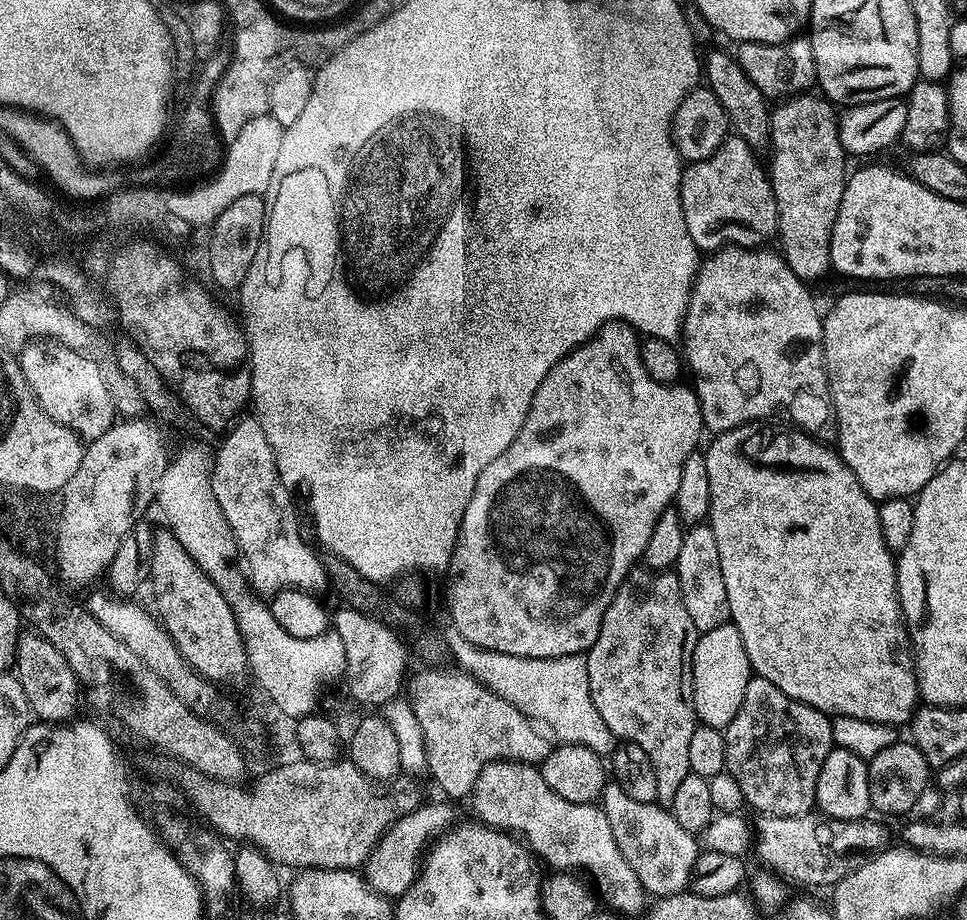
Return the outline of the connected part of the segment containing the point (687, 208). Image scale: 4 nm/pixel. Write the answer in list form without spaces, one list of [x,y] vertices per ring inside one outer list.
[[[730,134],[710,154],[710,158],[693,160],[684,168],[680,183],[680,201],[682,214],[686,218],[686,230],[690,230],[690,238],[694,238],[697,249],[719,250],[725,246],[739,246],[741,248],[755,248],[767,245],[768,239],[777,235],[776,223],[778,210],[772,189],[769,173],[760,165],[757,153],[738,135]]]

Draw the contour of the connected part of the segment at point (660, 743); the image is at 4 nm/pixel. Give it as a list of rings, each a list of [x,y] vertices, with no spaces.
[[[640,570],[629,575],[616,592],[616,599],[602,618],[598,638],[586,653],[594,710],[602,714],[602,722],[610,726],[617,738],[646,750],[658,785],[656,798],[664,806],[671,805],[679,784],[690,774],[690,738],[698,723],[692,705],[692,655],[697,635],[686,602],[682,602],[675,571]]]

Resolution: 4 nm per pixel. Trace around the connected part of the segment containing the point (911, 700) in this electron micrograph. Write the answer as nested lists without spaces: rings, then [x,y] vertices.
[[[753,422],[743,424],[734,430],[726,430],[713,435],[712,445],[706,448],[704,452],[704,461],[706,462],[706,475],[710,477],[710,510],[708,511],[707,523],[714,530],[714,542],[718,542],[718,562],[722,562],[722,578],[726,582],[726,598],[730,602],[728,611],[730,623],[742,634],[742,646],[746,646],[746,654],[752,663],[752,671],[757,676],[766,678],[766,682],[774,682],[782,694],[802,702],[806,706],[814,706],[814,710],[824,712],[829,718],[838,716],[849,716],[850,718],[866,718],[866,722],[882,722],[893,726],[907,725],[912,719],[913,712],[918,707],[918,689],[916,686],[916,666],[914,663],[914,653],[912,650],[912,641],[908,638],[908,627],[904,624],[904,616],[900,612],[900,599],[896,593],[896,560],[892,549],[886,546],[882,538],[882,526],[878,522],[878,504],[877,501],[869,498],[862,490],[858,478],[844,464],[844,459],[840,456],[835,447],[827,448],[824,444],[819,444],[815,435],[809,434],[799,427],[787,426],[788,428],[779,428],[776,422]]]

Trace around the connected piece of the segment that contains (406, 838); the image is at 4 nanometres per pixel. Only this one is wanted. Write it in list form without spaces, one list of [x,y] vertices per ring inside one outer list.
[[[427,804],[397,818],[387,832],[377,840],[376,845],[372,848],[372,853],[368,855],[367,862],[362,866],[362,876],[368,881],[368,887],[385,898],[398,898],[412,885],[416,880],[418,861],[426,848],[424,842],[438,828],[443,829],[449,823],[449,821],[447,822],[448,808],[446,805]]]

